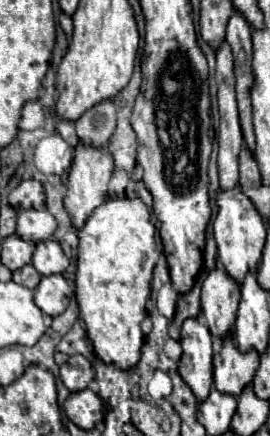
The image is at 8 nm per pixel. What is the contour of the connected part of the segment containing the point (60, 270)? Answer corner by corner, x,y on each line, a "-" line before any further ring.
44,240
36,244
34,256
32,256
32,266
42,274
42,276
50,276
50,274
64,274
68,268
68,258
62,252
60,244
56,240

